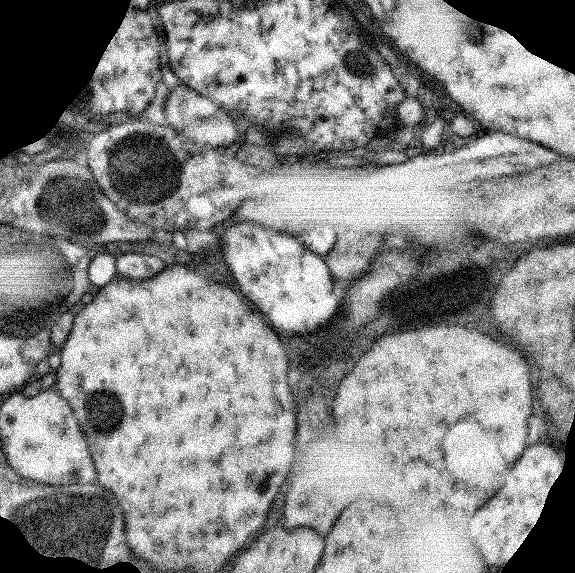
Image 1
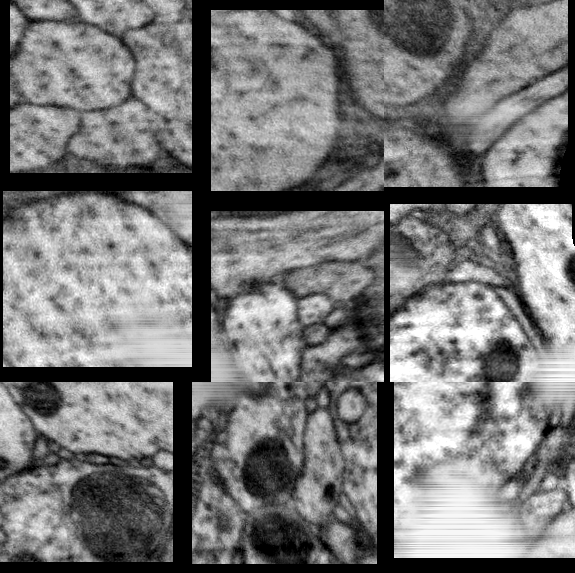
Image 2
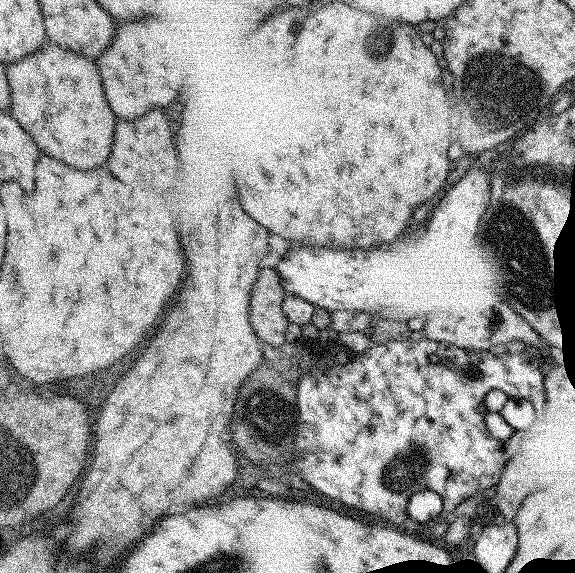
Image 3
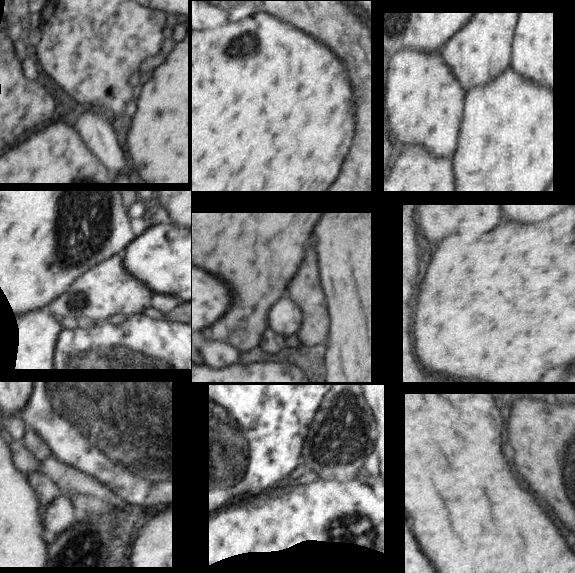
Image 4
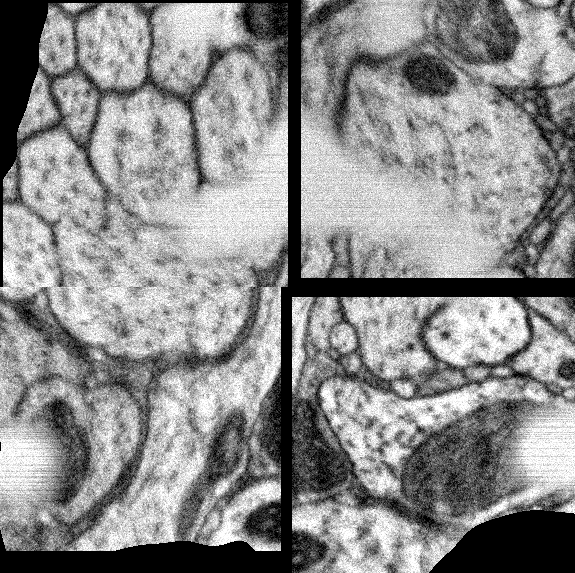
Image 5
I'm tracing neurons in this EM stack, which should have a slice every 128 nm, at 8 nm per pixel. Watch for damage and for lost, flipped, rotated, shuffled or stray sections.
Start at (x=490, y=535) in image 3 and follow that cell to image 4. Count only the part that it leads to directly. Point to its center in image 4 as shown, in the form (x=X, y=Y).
(x=59, y=517)

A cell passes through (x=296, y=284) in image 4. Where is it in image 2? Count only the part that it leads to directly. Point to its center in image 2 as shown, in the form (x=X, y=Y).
(x=347, y=280)

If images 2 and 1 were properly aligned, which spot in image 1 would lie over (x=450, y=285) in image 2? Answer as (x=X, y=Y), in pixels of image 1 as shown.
(x=385, y=130)

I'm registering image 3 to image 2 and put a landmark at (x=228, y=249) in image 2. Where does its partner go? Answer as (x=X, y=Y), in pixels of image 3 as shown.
(x=214, y=230)

